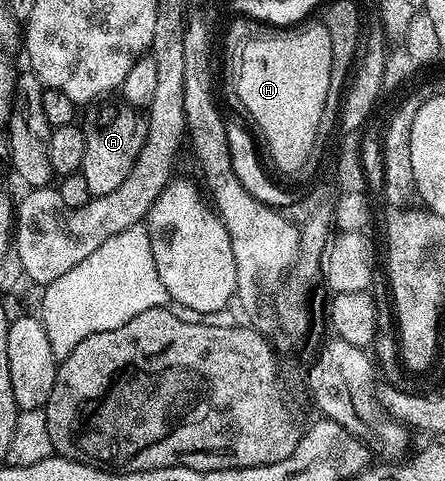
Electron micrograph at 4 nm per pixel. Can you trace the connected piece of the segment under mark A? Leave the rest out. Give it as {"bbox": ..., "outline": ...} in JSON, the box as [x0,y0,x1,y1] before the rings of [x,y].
{"bbox":[80,101,146,197],"outline":[[[98,101],[85,108],[86,116],[80,119],[82,136],[84,137],[84,161],[82,162],[81,174],[84,181],[88,181],[88,189],[91,196],[97,197],[112,193],[128,177],[128,173],[134,168],[144,144],[146,144],[146,124],[143,112],[139,108],[131,106],[125,101],[118,103],[106,103],[110,101]]]}

